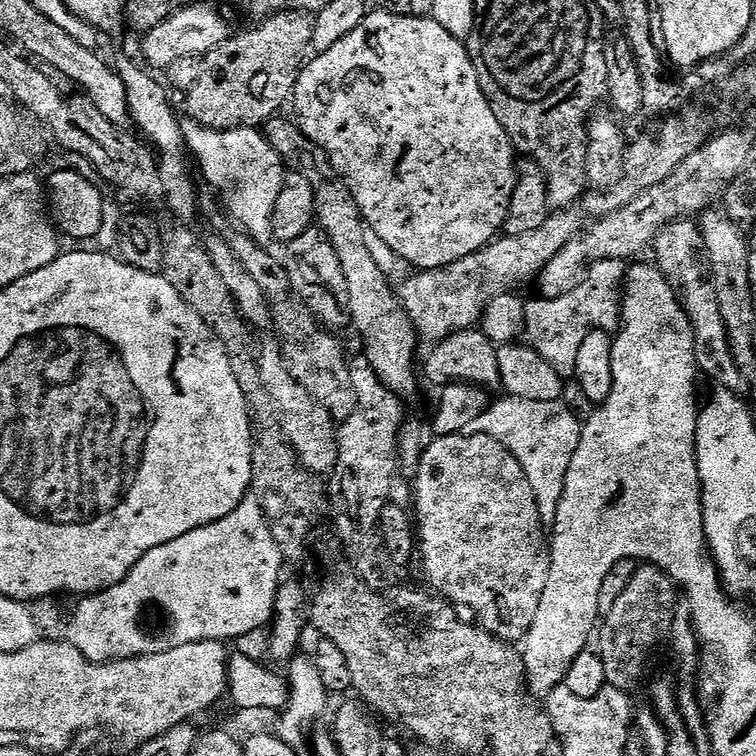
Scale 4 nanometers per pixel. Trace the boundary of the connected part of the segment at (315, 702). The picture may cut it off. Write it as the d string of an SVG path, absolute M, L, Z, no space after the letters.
M298 654L289 661L289 670L286 671L286 679L288 681L288 702L281 712L267 710L267 709L245 709L239 708L234 712L234 716L227 718L224 724L221 724L220 730L229 735L234 741L244 741L250 736L257 736L260 733L266 733L270 736L276 736L280 741L286 742L287 745L294 749L301 749L304 742L304 732L321 716L322 712L326 708L328 700L330 700L330 694L325 690L322 685L322 678L319 677L318 668L314 666L314 662L311 655Z

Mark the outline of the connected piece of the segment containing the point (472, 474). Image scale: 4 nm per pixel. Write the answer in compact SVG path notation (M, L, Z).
M486 434L436 436L433 441L433 444L431 441L425 447L423 454L420 455L420 465L414 477L414 483L416 483L414 532L418 537L419 559L424 559L424 572L428 575L429 582L433 584L431 587L445 600L456 606L465 604L476 615L474 620L479 627L494 634L500 640L523 641L534 622L534 614L538 614L538 602L542 602L542 590L546 590L546 578L550 578L550 562L552 561L550 536L546 531L546 525L538 514L538 502L534 498L534 490L530 490L530 482L518 462L518 458L514 458L514 454L510 454L510 450L506 450L506 446L502 446L502 442L494 442L494 438L490 438Z

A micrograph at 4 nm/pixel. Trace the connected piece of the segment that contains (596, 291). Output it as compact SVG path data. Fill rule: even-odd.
M606 259L592 264L583 282L557 299L543 297L525 301L526 322L521 332L523 343L538 352L563 380L576 376L576 359L589 332L610 332L619 325L622 298L614 292L614 288L623 285L627 269L625 260Z

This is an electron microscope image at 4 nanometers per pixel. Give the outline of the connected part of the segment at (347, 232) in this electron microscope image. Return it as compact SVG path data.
M280 114L273 116L263 125L262 131L268 137L279 163L283 167L285 164L285 169L302 174L302 178L314 186L315 223L327 234L330 242L334 242L334 250L338 250L338 260L342 262L342 272L346 274L346 290L350 293L351 327L364 335L363 355L374 374L378 374L378 378L392 393L401 398L412 396L416 392L416 372L418 376L416 327L410 322L408 311L400 305L393 281L382 274L378 262L374 262L370 255L370 246L366 246L368 232L364 218L360 215L351 190L344 185L324 151L306 138L299 123L291 119L283 120L282 117Z

